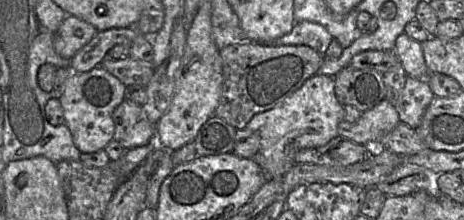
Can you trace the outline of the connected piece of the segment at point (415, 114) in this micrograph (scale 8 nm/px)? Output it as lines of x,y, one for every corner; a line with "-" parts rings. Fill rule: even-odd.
407,76
405,86
394,105
400,122
416,129
434,97
427,79

